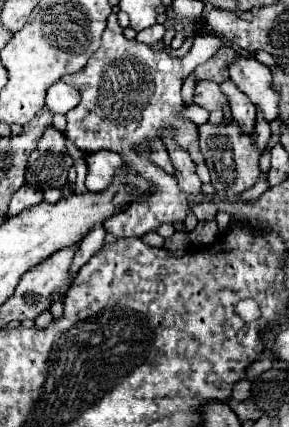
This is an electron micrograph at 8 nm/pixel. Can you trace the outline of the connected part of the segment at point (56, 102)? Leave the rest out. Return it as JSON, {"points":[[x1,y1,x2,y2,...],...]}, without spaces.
{"points":[[55,82,49,90,47,90,47,100,45,106,53,112,53,114,67,114,71,108,75,108,79,104,79,92,71,86,67,86,65,82]]}

